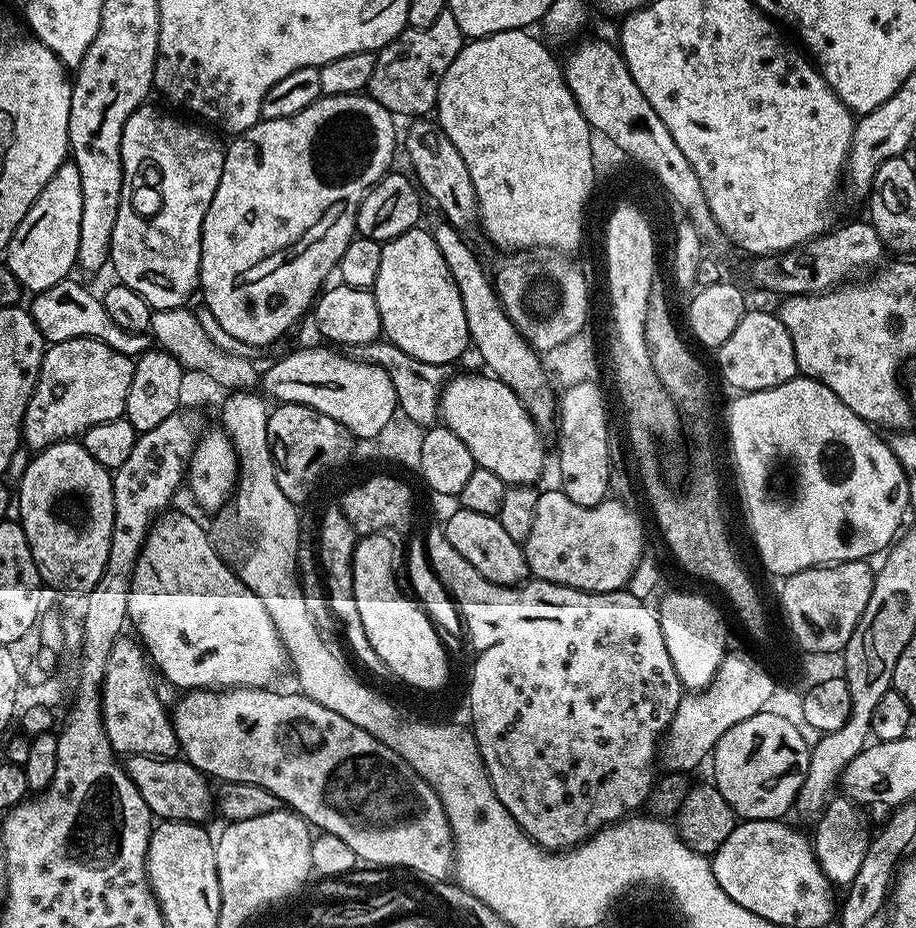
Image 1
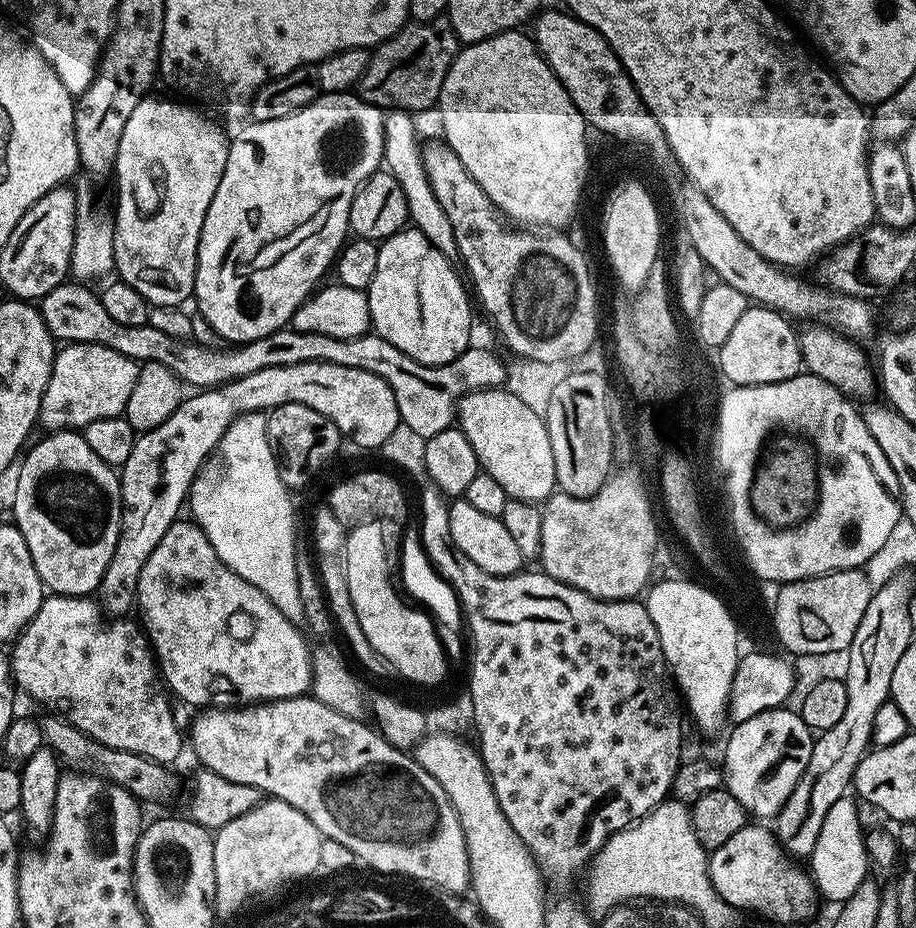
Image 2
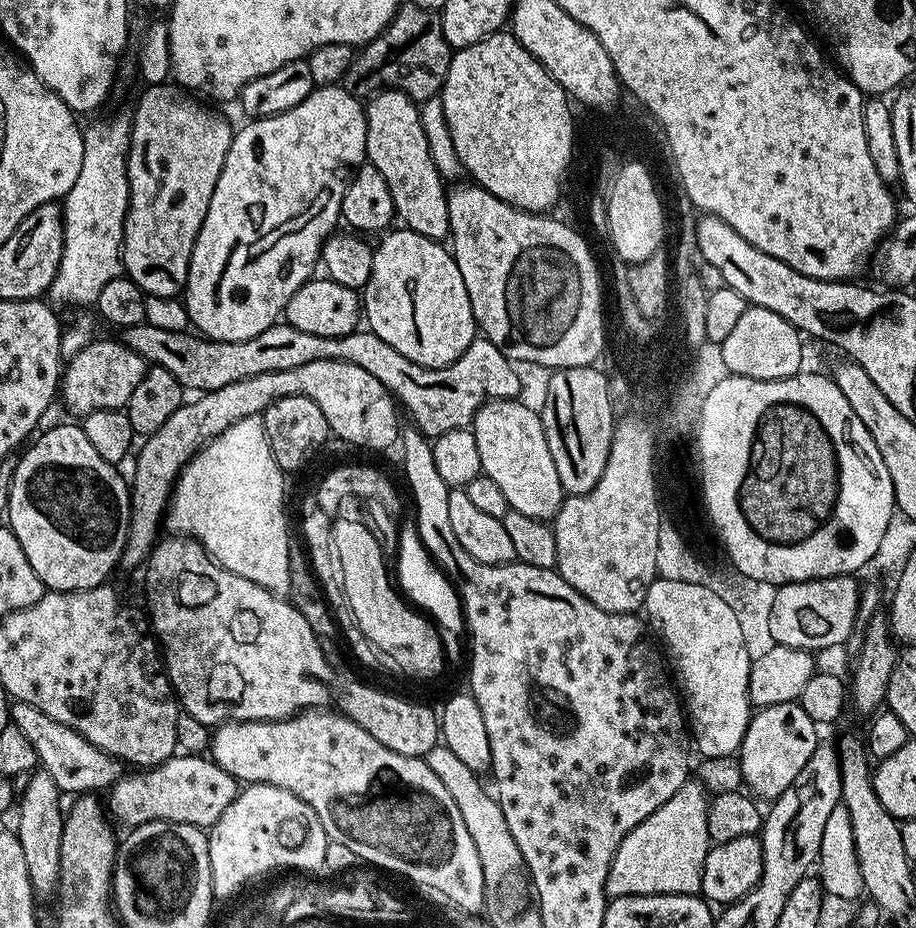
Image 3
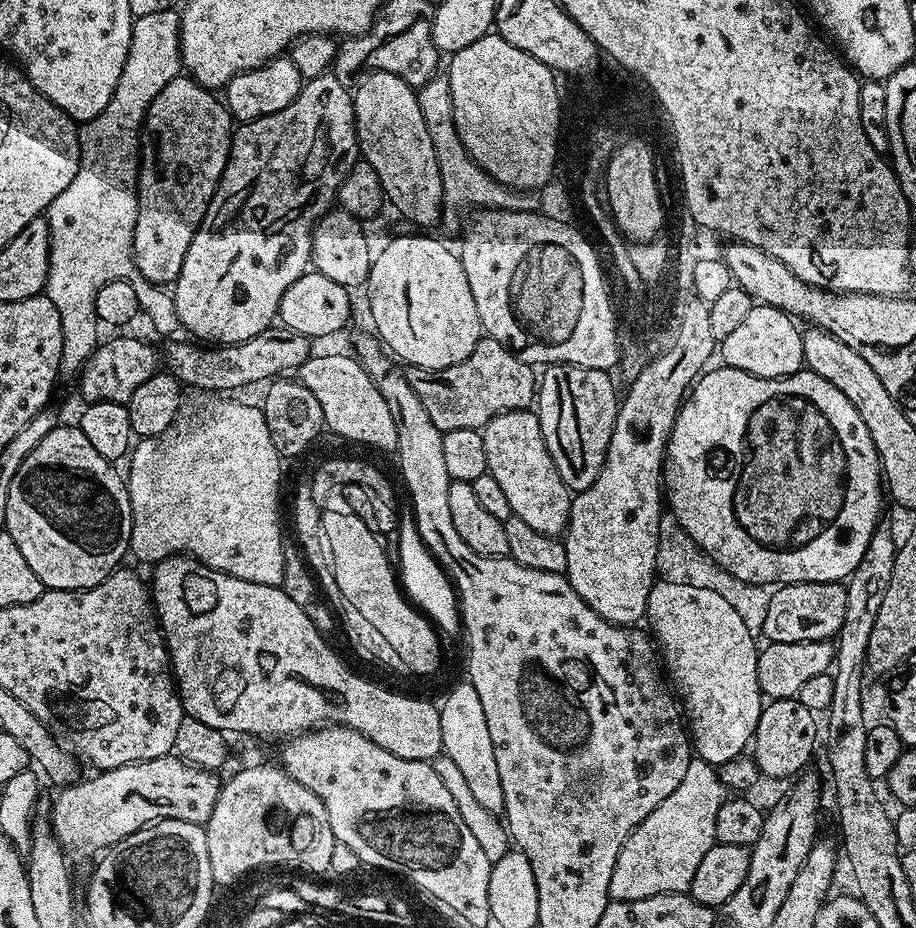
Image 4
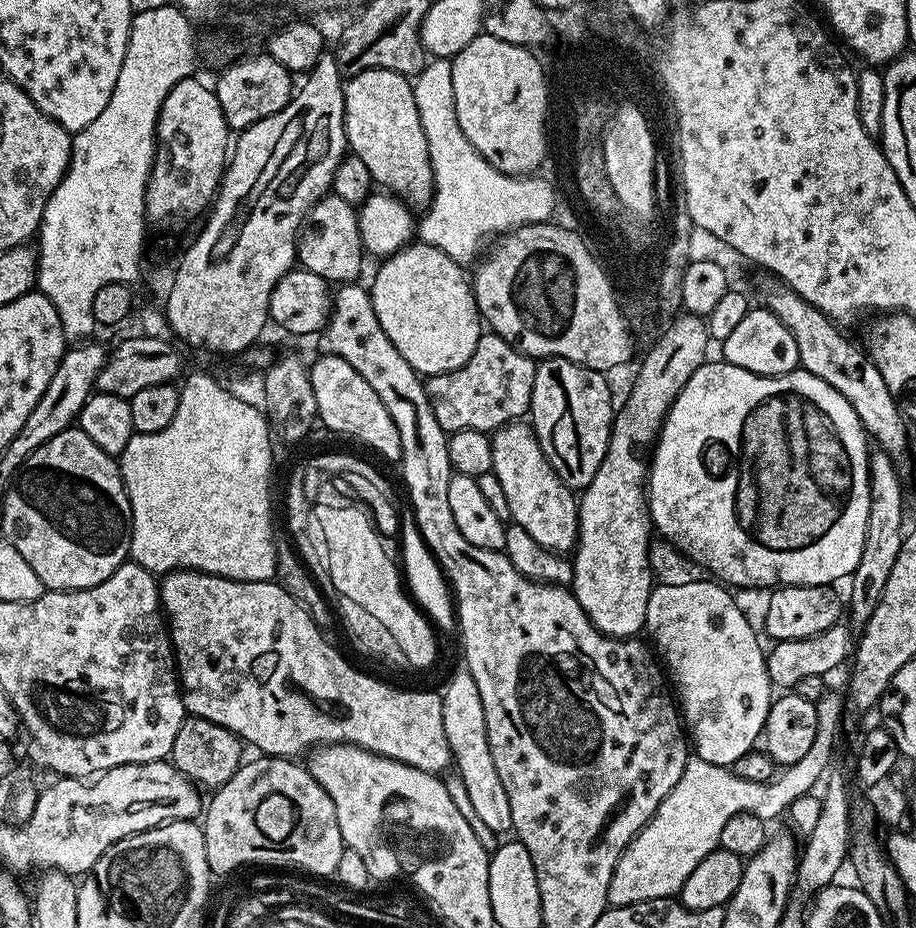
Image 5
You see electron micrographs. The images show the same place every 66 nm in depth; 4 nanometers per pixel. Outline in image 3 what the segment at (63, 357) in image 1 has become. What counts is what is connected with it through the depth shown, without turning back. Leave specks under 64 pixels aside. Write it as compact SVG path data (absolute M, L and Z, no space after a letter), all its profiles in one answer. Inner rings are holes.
M93 339L63 365L58 396L61 401L64 399L65 406L76 418L89 416L98 410L123 409L130 394L134 394L134 386L142 382L145 371L146 361L119 339Z

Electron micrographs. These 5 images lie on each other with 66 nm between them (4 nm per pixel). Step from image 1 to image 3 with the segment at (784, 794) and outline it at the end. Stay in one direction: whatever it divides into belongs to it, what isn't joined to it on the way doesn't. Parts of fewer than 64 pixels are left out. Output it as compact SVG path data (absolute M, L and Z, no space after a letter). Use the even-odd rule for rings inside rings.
M798 702L775 704L759 709L748 721L748 729L740 743L738 759L744 775L747 791L753 797L765 796L768 802L788 789L790 782L798 778L802 766L810 762L810 754L818 746L818 725L812 721Z

